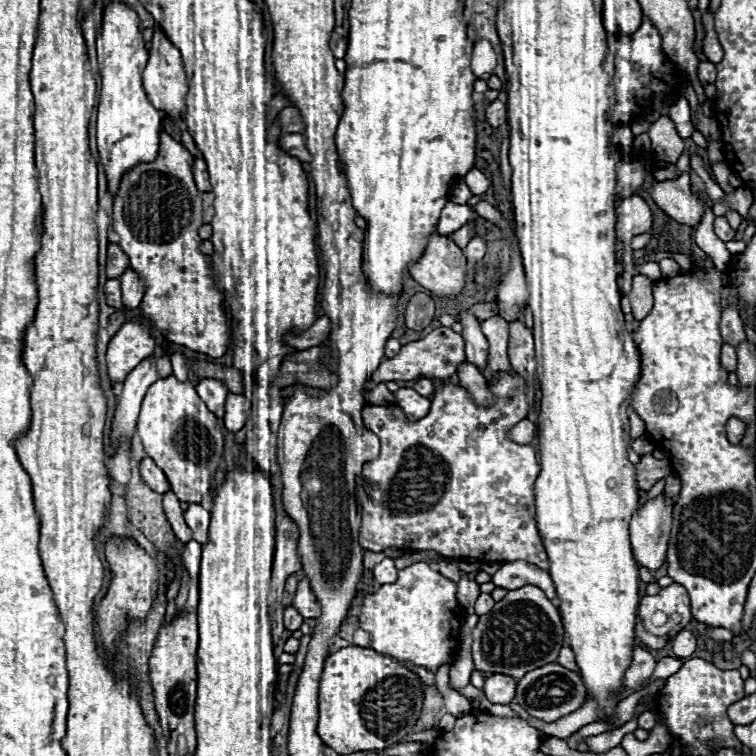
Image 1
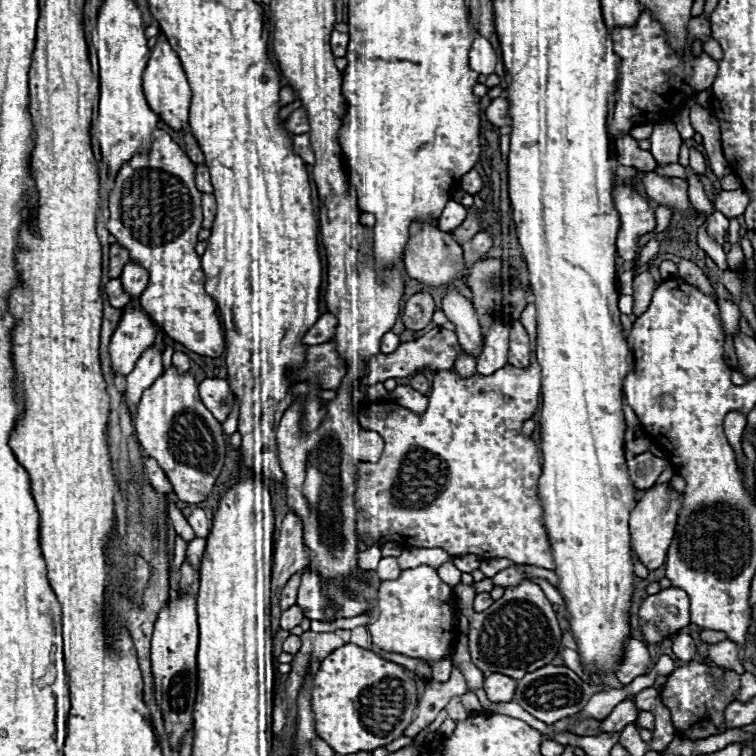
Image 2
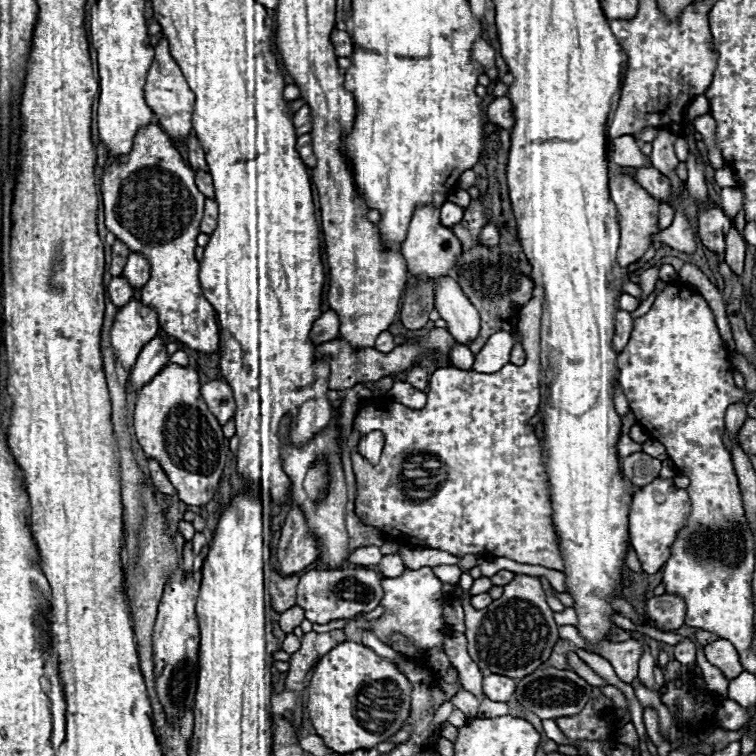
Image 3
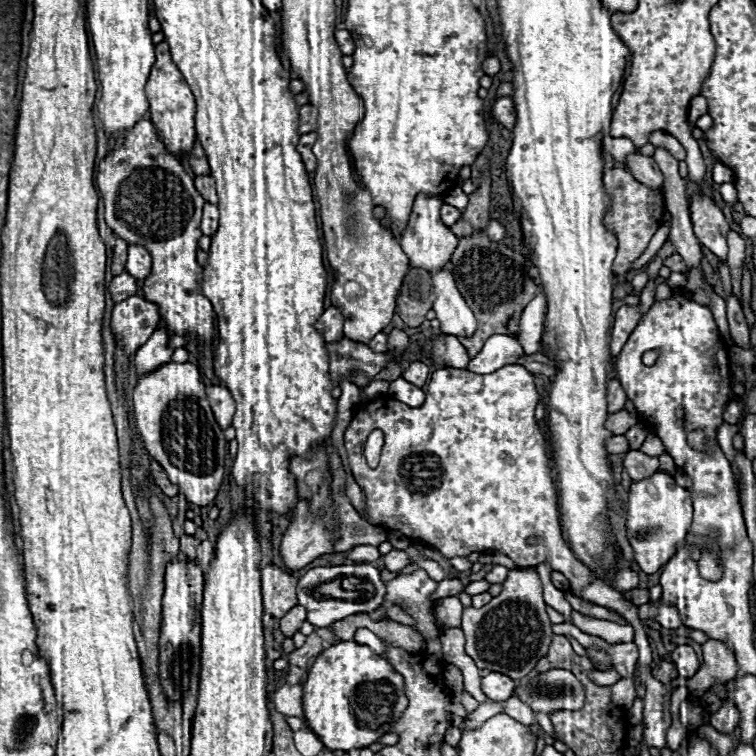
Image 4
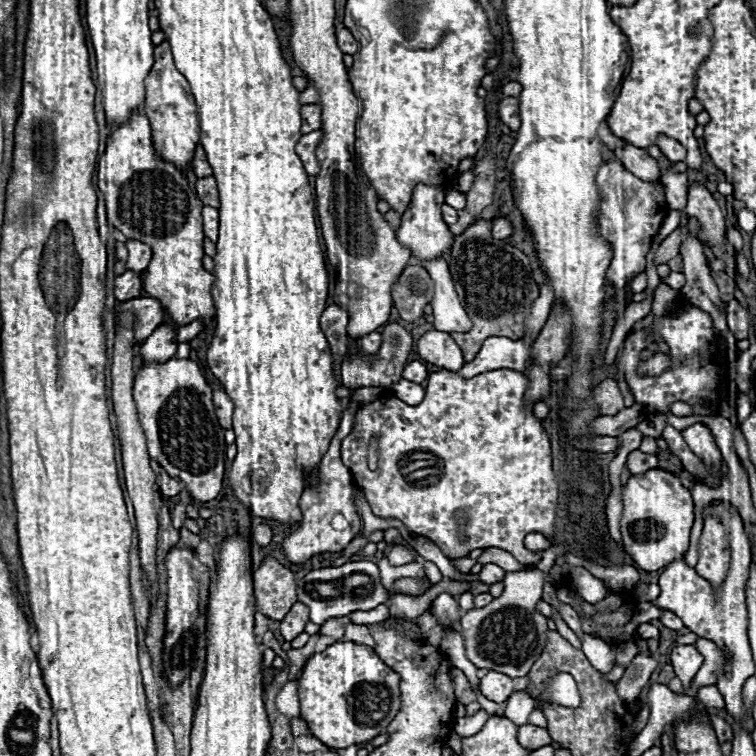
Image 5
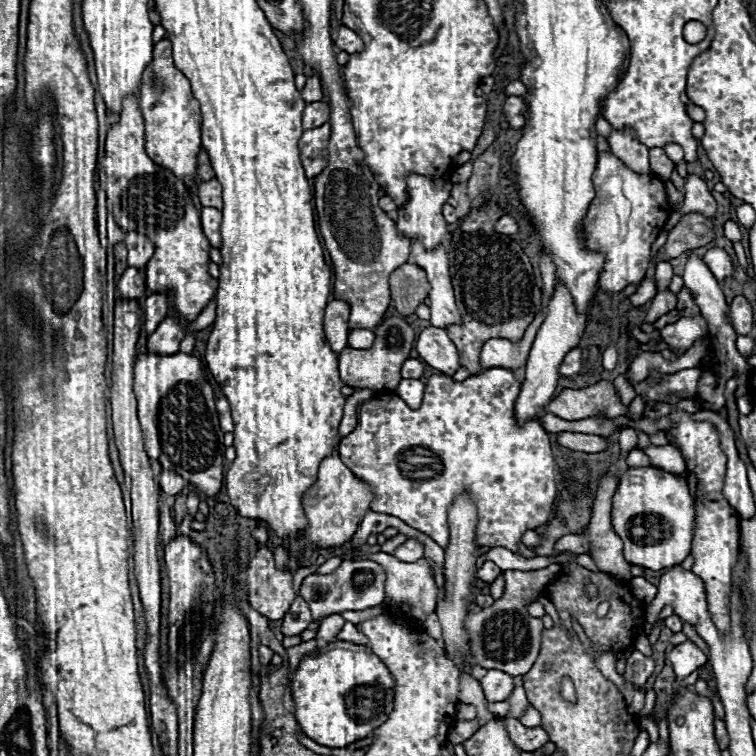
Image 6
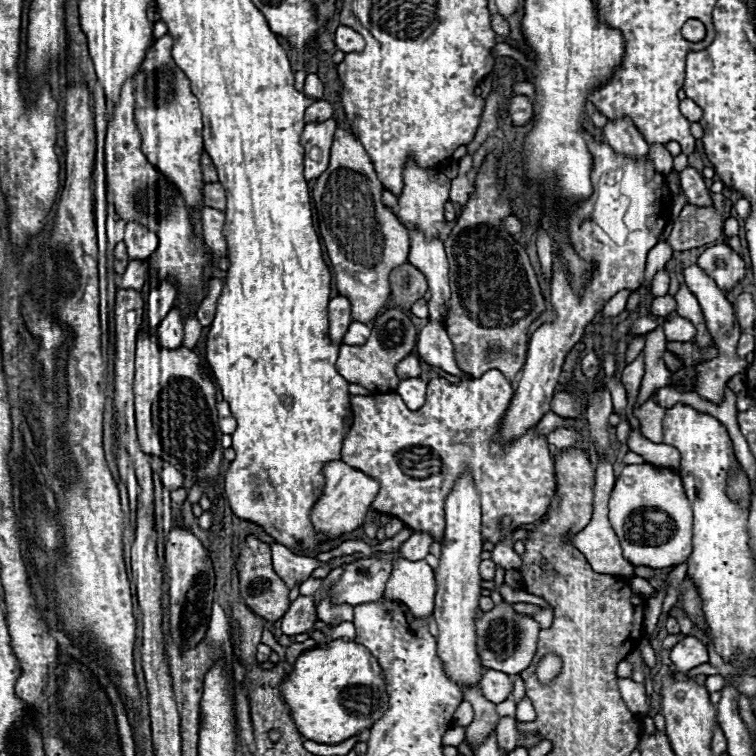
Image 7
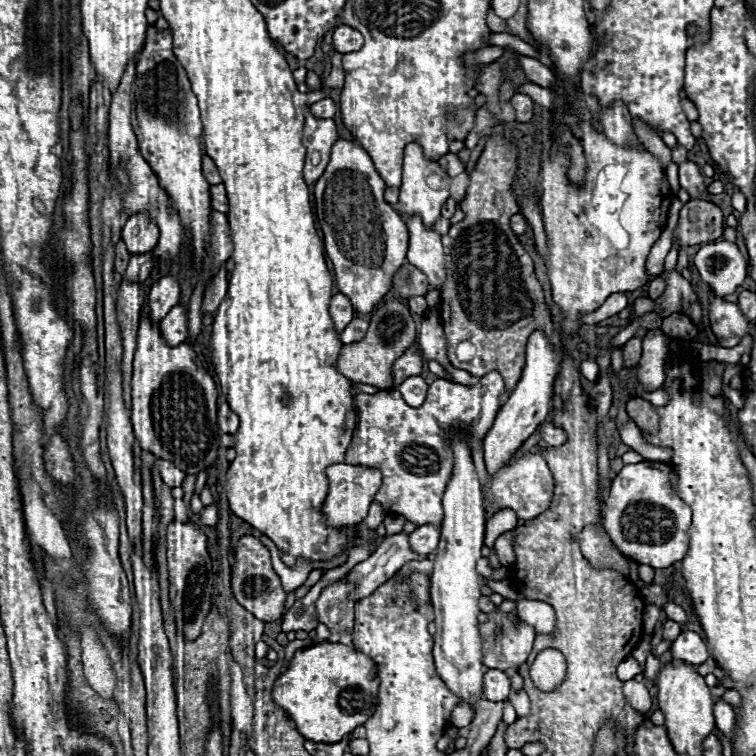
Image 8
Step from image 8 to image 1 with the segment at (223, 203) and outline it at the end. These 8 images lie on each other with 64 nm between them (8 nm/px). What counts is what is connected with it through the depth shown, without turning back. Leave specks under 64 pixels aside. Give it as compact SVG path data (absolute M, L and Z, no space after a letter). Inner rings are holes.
M194 158L192 164L192 172L194 172L194 180L200 192L210 192L210 182L208 182L208 170L206 170L206 162L204 158Z

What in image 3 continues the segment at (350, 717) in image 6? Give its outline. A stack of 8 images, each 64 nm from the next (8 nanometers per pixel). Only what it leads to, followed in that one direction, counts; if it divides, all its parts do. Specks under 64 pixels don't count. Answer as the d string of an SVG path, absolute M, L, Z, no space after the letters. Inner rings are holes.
M342 642L318 660L314 676L306 688L306 710L316 734L332 752L352 754L356 750L370 750L380 742L388 742L406 724L410 716L410 694L412 684L394 662L380 658L374 650L362 644Z

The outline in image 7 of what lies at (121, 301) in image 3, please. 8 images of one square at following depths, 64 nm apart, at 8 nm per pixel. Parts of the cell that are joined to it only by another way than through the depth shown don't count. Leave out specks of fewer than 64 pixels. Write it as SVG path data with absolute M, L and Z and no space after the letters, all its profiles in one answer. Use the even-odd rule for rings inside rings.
M130 262L124 276L122 276L122 284L120 288L124 290L136 290L140 292L144 282L146 282L146 276L148 276L148 262Z

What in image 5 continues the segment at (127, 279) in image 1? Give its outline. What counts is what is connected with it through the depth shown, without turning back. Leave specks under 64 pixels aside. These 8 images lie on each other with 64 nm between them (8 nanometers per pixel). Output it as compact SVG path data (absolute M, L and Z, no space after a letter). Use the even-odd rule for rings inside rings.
M128 240L126 242L128 246L128 270L136 272L136 274L142 274L148 264L150 264L150 256L152 256L152 250L144 244L144 242L138 242L138 240Z

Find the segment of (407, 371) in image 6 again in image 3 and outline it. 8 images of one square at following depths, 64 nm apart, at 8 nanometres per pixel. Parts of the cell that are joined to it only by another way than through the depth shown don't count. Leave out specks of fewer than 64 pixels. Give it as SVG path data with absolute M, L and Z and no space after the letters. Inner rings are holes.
M416 366L416 368L412 368L406 376L408 376L408 382L410 382L416 390L426 390L426 386L428 386L428 372L426 372L426 368Z

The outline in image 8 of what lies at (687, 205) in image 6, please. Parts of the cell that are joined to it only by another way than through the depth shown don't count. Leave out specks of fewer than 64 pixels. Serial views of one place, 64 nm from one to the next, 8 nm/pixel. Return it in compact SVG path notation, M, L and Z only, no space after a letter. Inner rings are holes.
M682 162L678 170L680 170L680 186L690 194L692 200L702 200L706 192L706 184L698 166L694 162Z

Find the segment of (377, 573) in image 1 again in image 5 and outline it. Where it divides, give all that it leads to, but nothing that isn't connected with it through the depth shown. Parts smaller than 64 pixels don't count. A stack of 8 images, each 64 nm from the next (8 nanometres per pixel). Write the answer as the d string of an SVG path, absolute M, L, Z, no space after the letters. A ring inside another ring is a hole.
M394 546L394 548L386 554L386 558L388 558L388 562L390 562L392 566L402 566L402 564L414 562L416 552L414 552L412 548L408 548L408 546Z

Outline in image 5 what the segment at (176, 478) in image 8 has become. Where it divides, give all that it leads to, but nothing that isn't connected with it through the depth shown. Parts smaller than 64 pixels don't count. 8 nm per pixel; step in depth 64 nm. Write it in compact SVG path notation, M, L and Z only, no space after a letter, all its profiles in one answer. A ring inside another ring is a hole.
M166 472L158 474L158 478L156 478L156 484L160 486L160 492L162 492L164 496L176 496L176 494L180 494L180 490L184 488L184 484L182 484L180 480L176 480L176 478L170 478Z

